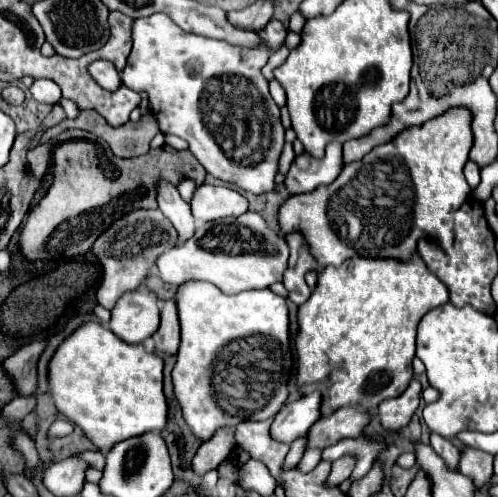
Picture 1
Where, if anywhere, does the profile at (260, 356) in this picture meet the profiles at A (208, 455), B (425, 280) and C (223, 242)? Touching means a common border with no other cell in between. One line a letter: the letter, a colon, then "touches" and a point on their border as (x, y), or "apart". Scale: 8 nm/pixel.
A: touches (216, 432)
B: touches (292, 357)
C: touches (219, 288)

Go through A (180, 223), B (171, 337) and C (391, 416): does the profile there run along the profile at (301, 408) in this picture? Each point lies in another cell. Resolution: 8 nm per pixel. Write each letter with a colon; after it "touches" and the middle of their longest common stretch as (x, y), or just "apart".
A: apart
B: apart
C: apart

